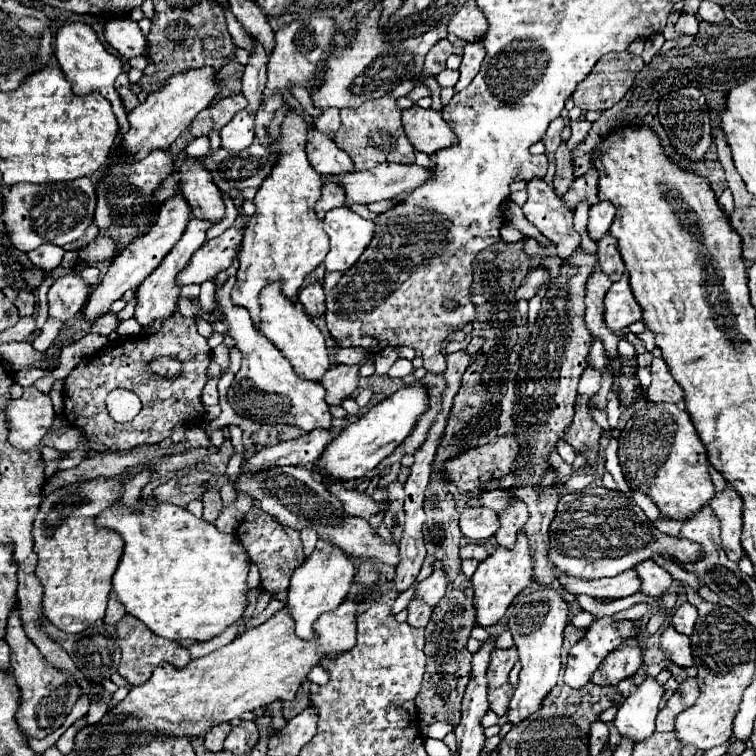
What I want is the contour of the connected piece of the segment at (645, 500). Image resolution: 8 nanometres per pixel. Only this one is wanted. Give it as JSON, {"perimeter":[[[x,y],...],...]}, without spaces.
{"perimeter":[[[634,492],[634,502],[644,510],[644,514],[654,522],[658,516],[660,516],[660,510],[656,508],[656,504],[648,498],[648,496],[644,496],[644,494],[640,494],[640,492]]]}

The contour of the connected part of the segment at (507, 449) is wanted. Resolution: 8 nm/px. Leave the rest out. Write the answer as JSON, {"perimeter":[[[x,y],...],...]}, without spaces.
{"perimeter":[[[504,434],[498,436],[494,444],[472,448],[448,460],[446,472],[462,492],[470,492],[480,488],[480,484],[488,480],[506,476],[512,468],[512,462],[516,460],[516,452],[520,452],[520,444],[516,444],[516,436]]]}

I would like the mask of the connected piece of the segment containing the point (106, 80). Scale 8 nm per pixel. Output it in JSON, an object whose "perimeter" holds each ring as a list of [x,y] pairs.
{"perimeter":[[[70,22],[70,24],[64,24],[58,30],[58,34],[56,34],[56,58],[58,58],[58,64],[60,64],[66,80],[72,84],[72,90],[78,96],[98,92],[98,94],[102,94],[104,98],[108,98],[112,102],[112,108],[114,108],[114,114],[116,114],[118,126],[120,126],[120,130],[118,130],[118,144],[120,144],[120,136],[128,130],[128,118],[126,118],[128,112],[126,112],[126,108],[120,100],[120,94],[116,92],[116,86],[114,86],[114,80],[122,72],[120,58],[110,54],[102,46],[102,42],[94,34],[94,30],[84,22]]]}

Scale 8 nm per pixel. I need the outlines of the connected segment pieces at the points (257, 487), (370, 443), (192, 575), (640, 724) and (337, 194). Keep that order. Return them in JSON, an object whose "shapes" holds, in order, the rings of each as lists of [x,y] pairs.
{"shapes":[[[[274,466],[274,468],[264,468],[258,472],[242,470],[234,480],[234,488],[236,488],[236,492],[248,494],[252,498],[252,502],[258,502],[260,510],[268,512],[270,516],[276,516],[276,520],[280,524],[294,528],[294,530],[304,530],[304,528],[316,530],[318,538],[342,548],[346,552],[346,556],[350,556],[352,560],[376,558],[390,566],[396,566],[400,562],[398,546],[384,542],[370,528],[368,522],[354,518],[354,516],[346,516],[342,512],[340,500],[336,496],[332,496],[318,478],[314,480],[314,474],[308,468]]],[[[420,384],[400,388],[386,400],[368,408],[354,424],[344,428],[328,444],[328,448],[316,462],[318,464],[316,468],[318,470],[324,468],[324,472],[330,478],[338,478],[338,480],[354,480],[354,478],[366,476],[372,468],[376,468],[386,456],[390,456],[410,436],[410,432],[412,432],[412,428],[416,428],[416,422],[420,420],[420,416],[428,410],[428,404],[430,404],[428,388],[424,390]]],[[[140,498],[138,506],[140,510],[124,508],[124,504],[114,502],[94,520],[94,524],[110,528],[124,538],[124,554],[112,576],[112,590],[124,604],[126,612],[142,620],[154,634],[168,640],[192,638],[204,642],[218,636],[232,622],[238,622],[246,608],[246,576],[250,566],[240,540],[234,534],[218,532],[214,524],[196,518],[192,512],[176,504],[150,504],[146,498]]],[[[646,678],[636,688],[636,692],[624,700],[614,720],[614,726],[618,728],[622,738],[640,742],[652,736],[662,694],[664,694],[664,688],[656,684],[654,678]]],[[[326,182],[326,184],[322,186],[322,198],[320,198],[320,202],[316,204],[316,212],[318,212],[318,216],[322,218],[328,210],[338,208],[338,206],[344,206],[344,200],[346,200],[346,196],[344,196],[344,188],[342,188],[342,184]]]]}

